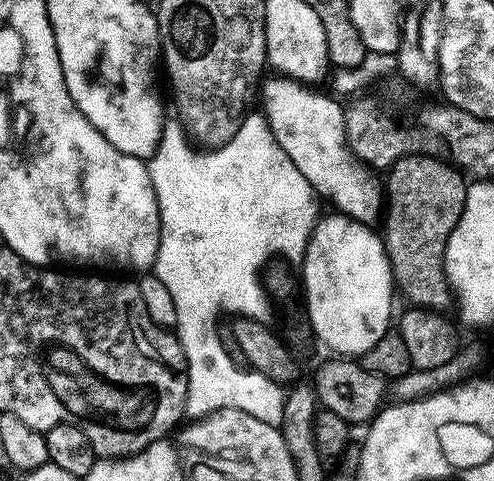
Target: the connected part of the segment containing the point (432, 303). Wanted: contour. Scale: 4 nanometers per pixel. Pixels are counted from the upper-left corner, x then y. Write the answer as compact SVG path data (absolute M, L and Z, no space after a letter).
M426 153L401 157L385 177L380 238L390 261L393 284L397 292L399 289L410 300L411 306L446 311L452 305L450 284L446 281L446 248L464 211L467 178L455 166Z

